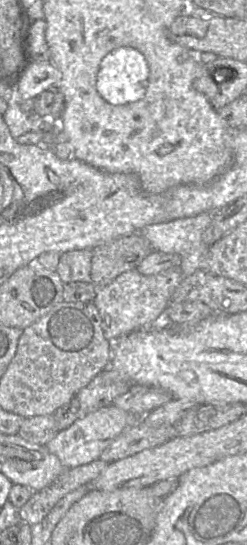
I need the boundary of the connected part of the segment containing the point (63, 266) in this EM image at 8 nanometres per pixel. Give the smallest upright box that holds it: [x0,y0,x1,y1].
[56,250,92,284]

